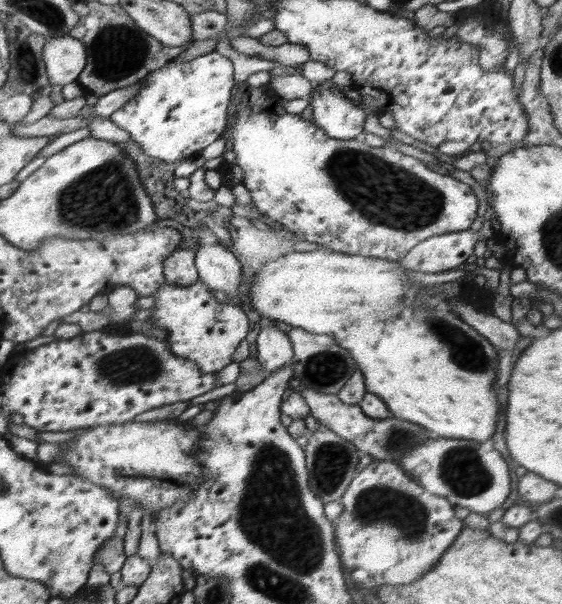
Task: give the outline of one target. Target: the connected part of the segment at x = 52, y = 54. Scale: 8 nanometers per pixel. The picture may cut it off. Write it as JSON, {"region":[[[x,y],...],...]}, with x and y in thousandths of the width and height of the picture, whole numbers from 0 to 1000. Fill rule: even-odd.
{"region":[[[126,58],[87,63],[75,89],[87,136],[112,142],[137,136],[151,113],[153,93],[148,70]]]}

